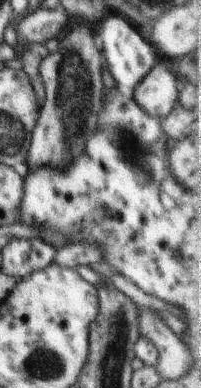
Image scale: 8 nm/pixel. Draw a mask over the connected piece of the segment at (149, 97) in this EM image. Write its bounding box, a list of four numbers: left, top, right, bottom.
[134,61,181,118]

